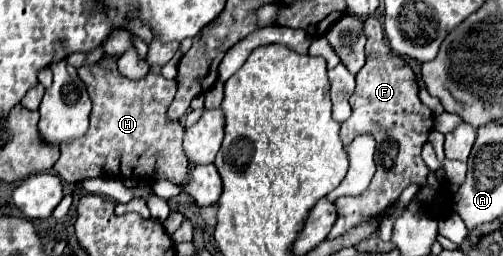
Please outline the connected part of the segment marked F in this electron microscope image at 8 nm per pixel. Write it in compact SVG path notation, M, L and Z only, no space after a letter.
M368 17L364 21L364 33L368 37L366 43L366 65L356 75L356 91L350 97L352 117L342 123L340 139L342 143L350 143L358 135L372 135L376 141L376 177L370 183L368 191L360 197L340 197L336 199L338 219L328 233L328 239L336 239L348 233L352 227L376 219L382 211L392 207L400 193L416 183L418 187L426 185L426 177L430 169L424 165L420 157L420 149L426 143L432 127L434 115L432 111L418 99L418 81L410 65L394 55L392 49L384 41L384 29L376 17Z

